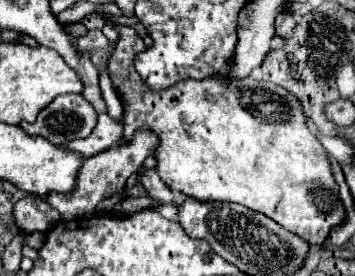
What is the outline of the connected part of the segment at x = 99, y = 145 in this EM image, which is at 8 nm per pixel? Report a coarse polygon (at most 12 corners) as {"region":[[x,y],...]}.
{"region":[[98,114],[96,128],[84,140],[64,148],[82,158],[120,144],[122,120]]}

